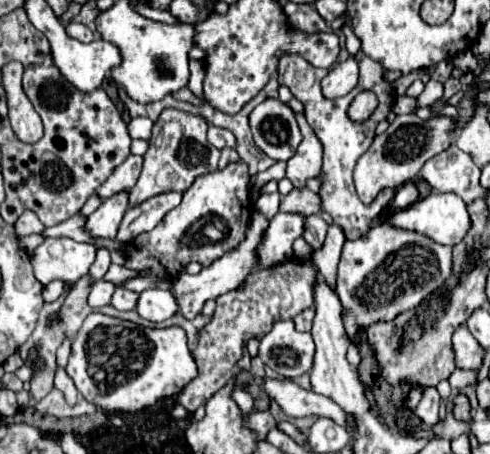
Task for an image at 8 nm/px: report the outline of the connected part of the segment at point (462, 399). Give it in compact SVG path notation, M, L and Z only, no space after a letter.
M465 395L455 397L455 417L457 419L467 419L469 417L469 401Z

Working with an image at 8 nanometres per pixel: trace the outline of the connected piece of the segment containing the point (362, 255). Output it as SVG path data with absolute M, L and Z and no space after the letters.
M381 223L373 227L367 237L357 241L345 241L339 273L337 273L337 295L343 303L343 323L349 337L353 337L359 327L369 327L375 321L391 321L399 313L409 311L417 307L429 293L439 289L445 279L451 275L451 247L439 245L431 241L427 235L407 231L407 229L395 229L391 223Z

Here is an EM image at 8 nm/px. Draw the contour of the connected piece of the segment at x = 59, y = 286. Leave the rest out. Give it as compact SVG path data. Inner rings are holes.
M51 281L47 287L45 287L45 291L43 291L43 299L47 301L47 303L53 303L53 301L57 301L59 299L59 295L65 291L65 285L61 283L61 281Z

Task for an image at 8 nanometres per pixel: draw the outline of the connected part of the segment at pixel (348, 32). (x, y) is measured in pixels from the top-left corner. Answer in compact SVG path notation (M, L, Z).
M343 25L341 31L346 36L346 49L350 54L356 54L360 51L361 43L359 39L354 35L353 30L349 25Z

